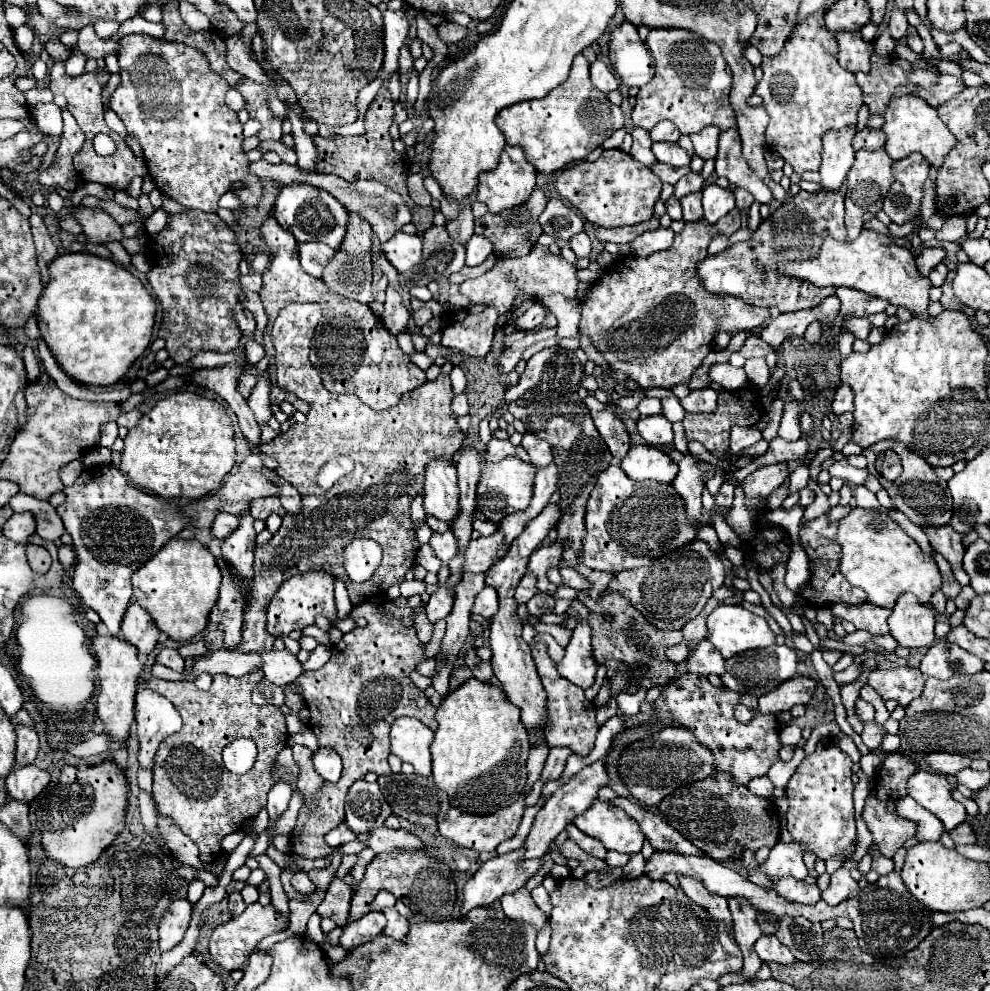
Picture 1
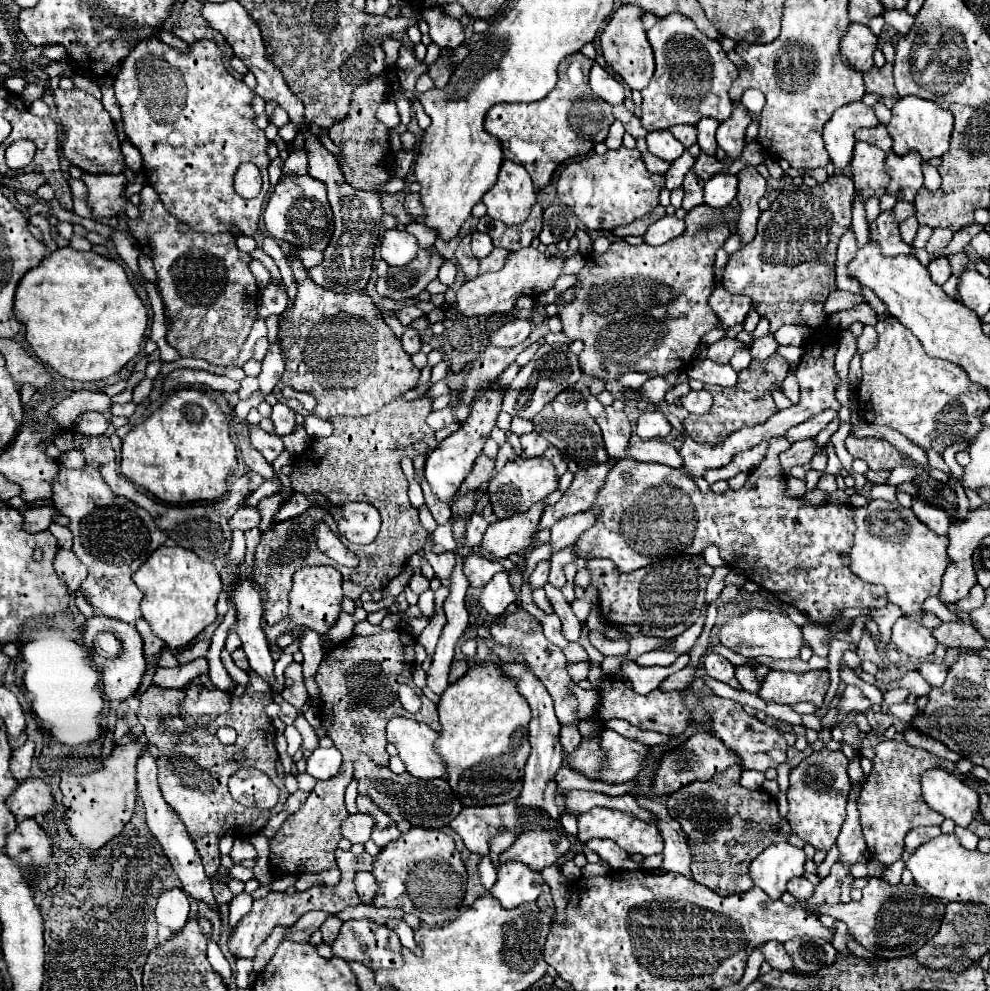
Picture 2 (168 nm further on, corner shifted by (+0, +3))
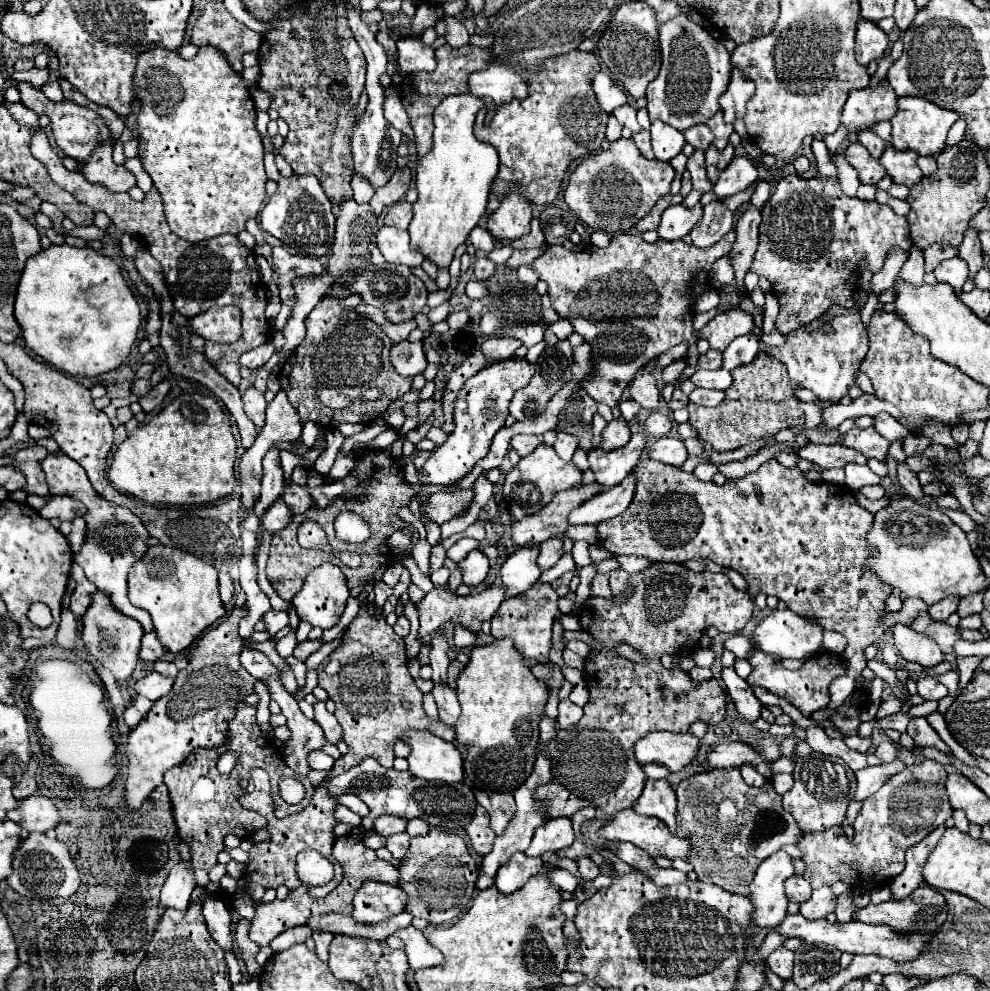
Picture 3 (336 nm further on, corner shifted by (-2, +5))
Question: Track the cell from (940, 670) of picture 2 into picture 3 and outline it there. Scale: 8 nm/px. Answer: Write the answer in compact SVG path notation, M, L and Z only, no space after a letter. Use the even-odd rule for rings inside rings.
M927 675L923 679L917 681L917 693L923 697L923 699L943 699L949 691L945 685L941 685L939 681L933 679L933 675Z

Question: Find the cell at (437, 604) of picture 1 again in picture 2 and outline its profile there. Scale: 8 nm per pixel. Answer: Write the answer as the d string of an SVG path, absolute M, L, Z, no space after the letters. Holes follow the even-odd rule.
M441 609L441 611L437 611L437 613L431 617L429 625L427 625L427 627L423 629L423 633L419 635L419 643L425 647L425 651L427 651L429 657L431 657L433 651L435 651L435 645L437 645L437 641L439 641L439 635L441 635L443 625L445 625L445 611Z

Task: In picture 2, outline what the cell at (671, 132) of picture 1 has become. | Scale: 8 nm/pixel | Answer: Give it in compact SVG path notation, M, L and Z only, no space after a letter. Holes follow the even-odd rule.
M675 125L669 129L685 147L691 147L697 141L697 129L693 125Z

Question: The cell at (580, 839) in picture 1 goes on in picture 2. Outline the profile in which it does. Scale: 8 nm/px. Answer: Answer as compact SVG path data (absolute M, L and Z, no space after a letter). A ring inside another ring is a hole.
M593 839L593 841L587 841L585 845L589 849L593 849L613 869L637 869L639 867L639 863L631 861L629 855L621 847L617 847L613 841L609 841L609 839Z

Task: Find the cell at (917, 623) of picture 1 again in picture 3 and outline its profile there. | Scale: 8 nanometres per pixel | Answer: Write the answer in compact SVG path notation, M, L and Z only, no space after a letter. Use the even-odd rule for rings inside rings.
M895 625L893 633L895 633L895 647L907 663L917 663L921 667L935 667L941 661L945 661L943 653L939 651L939 645L933 639L911 631L907 625Z

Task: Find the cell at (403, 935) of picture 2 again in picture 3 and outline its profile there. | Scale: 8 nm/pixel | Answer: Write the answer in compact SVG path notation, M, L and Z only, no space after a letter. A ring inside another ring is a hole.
M407 927L393 933L387 939L387 945L391 949L403 949L407 953L411 971L419 971L443 963L443 953L439 953L431 943L427 943L425 933L415 927Z

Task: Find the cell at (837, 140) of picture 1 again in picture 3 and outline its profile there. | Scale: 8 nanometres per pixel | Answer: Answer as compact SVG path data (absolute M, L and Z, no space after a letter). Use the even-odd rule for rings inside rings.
M881 79L875 87L853 89L843 109L843 125L855 133L859 125L875 125L879 121L887 121L897 113L897 95L889 87L885 79Z

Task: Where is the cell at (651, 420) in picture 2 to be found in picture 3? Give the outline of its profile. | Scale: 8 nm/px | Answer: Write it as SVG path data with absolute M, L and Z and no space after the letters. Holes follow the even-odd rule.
M659 411L651 413L651 415L647 417L647 421L645 421L645 433L647 433L649 437L655 437L655 439L669 435L671 427L673 427L673 421L671 421L665 413L659 413Z

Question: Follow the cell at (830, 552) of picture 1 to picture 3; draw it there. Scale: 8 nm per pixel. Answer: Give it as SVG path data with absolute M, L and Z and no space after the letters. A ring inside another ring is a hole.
M643 457L633 471L637 477L637 491L631 507L627 507L623 515L597 525L601 547L609 549L615 557L637 555L649 561L683 563L689 559L711 559L721 567L741 573L747 581L745 591L751 597L759 593L775 595L785 601L791 611L817 619L827 631L845 635L847 647L843 662L847 663L851 677L857 677L867 667L865 653L855 651L865 651L865 647L873 645L889 627L899 623L909 625L919 613L928 609L924 601L912 597L904 600L900 611L885 612L885 601L893 589L867 565L867 559L875 555L871 543L867 543L873 513L857 503L855 493L847 485L813 483L797 467L787 469L773 459L741 479L727 479L723 485L699 481L679 467L669 467L647 457Z

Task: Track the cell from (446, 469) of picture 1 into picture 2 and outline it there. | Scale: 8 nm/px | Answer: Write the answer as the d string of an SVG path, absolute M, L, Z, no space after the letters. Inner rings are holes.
M495 383L481 389L479 395L473 401L469 417L461 423L461 427L451 437L443 439L439 443L439 447L427 457L427 461L425 461L425 479L431 485L431 491L441 501L449 503L453 499L453 495L457 493L457 489L461 487L461 481L465 481L465 477L469 475L469 469L473 469L473 463L481 455L485 439L489 437L491 429L495 427L497 415L501 411L501 401L503 401L503 391Z

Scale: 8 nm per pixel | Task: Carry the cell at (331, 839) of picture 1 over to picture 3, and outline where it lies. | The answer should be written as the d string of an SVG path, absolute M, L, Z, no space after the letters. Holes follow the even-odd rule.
M381 815L375 821L375 831L379 835L395 835L395 833L403 833L407 827L407 819L399 819L399 817L387 817Z

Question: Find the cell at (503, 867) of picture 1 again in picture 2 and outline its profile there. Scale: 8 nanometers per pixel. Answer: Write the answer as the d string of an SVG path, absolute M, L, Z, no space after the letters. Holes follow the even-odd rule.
M535 829L521 833L517 841L500 855L500 860L519 861L529 865L533 871L541 871L553 865L561 855L569 851L569 841L547 829Z

